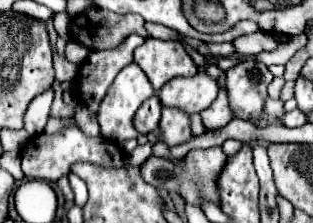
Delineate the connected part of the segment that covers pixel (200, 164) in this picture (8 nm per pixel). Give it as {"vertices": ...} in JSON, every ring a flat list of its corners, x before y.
{"vertices":[[210,147,210,149,198,149,198,151,190,151,180,165,168,161,168,159,160,159,160,157,150,157,142,167,142,179,146,183,150,183,156,189,166,189,166,191,176,191,188,205,200,207,204,205,204,201,210,201,214,205,220,205,218,201,218,175,222,173,222,167,226,165,226,155,220,147]]}

